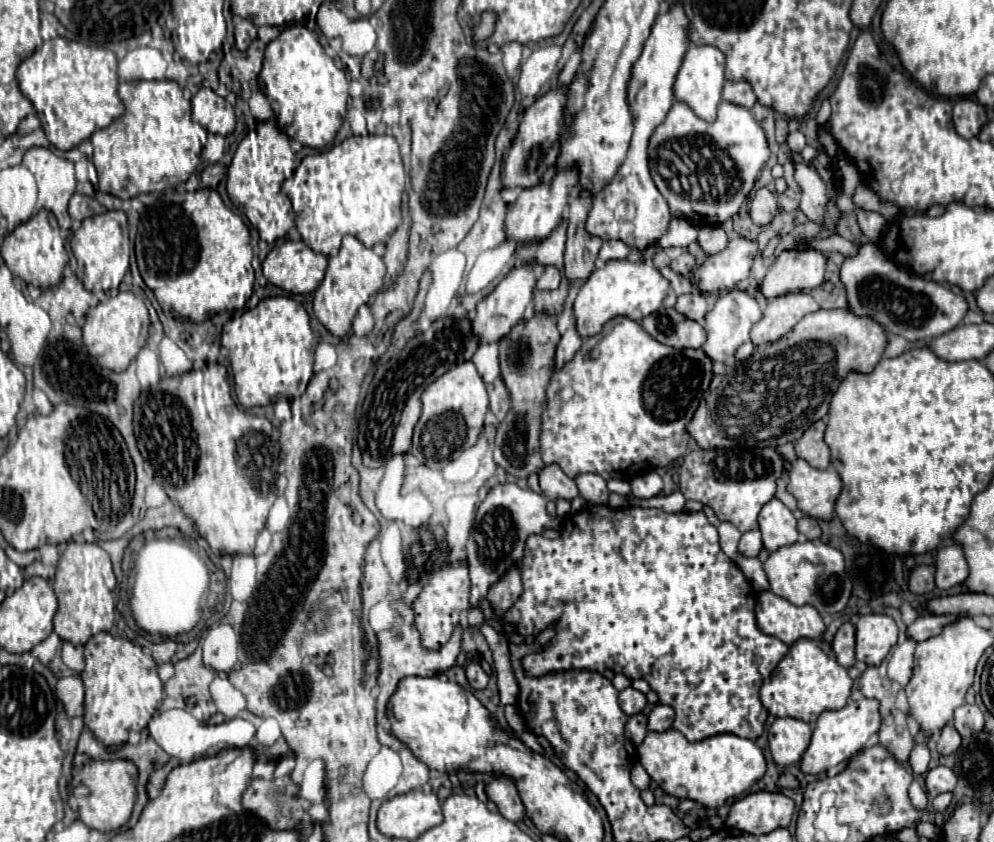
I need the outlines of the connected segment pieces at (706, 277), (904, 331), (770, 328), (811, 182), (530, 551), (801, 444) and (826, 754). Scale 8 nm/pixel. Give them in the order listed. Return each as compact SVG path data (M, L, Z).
M753 240L729 242L727 248L707 260L693 272L695 284L701 292L721 292L735 288L737 282L749 276L751 260L757 256L759 246Z
M871 242L857 244L857 254L843 260L839 276L847 292L847 310L853 310L859 318L873 318L887 334L903 336L909 342L931 340L953 330L967 312L963 296L957 296L947 286L925 280L907 268L899 268Z
M805 292L785 294L773 298L763 308L763 318L751 328L751 340L755 346L773 342L785 336L805 314L817 312L819 304Z
M797 164L795 166L795 180L801 186L801 212L813 220L817 226L825 228L825 206L829 196L827 196L827 188L823 178L817 174L817 170L813 166L807 164Z
M585 506L575 514L567 514L561 524L561 536L557 540L549 540L543 536L531 536L525 546L525 558L521 562L521 576L523 576L523 594L513 604L513 608L505 614L505 620L515 624L519 634L539 634L545 626L555 624L555 636L549 640L541 652L533 656L525 656L525 674L531 678L541 678L555 672L569 672L569 670L591 670L591 672L605 672L607 668L615 674L625 674L627 678L643 678L653 692L657 692L661 704L667 704L675 710L673 728L679 730L689 742L701 742L709 736L731 732L741 738L757 740L763 734L763 726L767 720L767 710L759 700L759 688L763 680L771 676L775 666L781 658L789 652L789 646L783 644L775 636L767 636L757 628L755 622L755 600L749 598L755 594L751 582L739 570L739 566L721 554L719 534L717 528L707 520L705 512L679 512L667 514L657 508L637 508L627 506L621 510L613 510L609 506Z
M825 418L823 420L817 420L813 426L809 426L805 430L805 434L795 442L795 452L797 452L797 458L803 458L807 460L813 468L829 468L831 462L829 462L829 448L827 444L823 442L823 434L825 434Z
M863 698L859 702L855 702L855 700L849 702L841 710L825 710L817 718L811 744L801 758L801 764L799 764L801 770L807 774L821 774L821 772L853 758L855 754L859 754L865 748L869 736L875 734L879 730L879 726L881 726L881 714L879 714L879 702L877 700Z

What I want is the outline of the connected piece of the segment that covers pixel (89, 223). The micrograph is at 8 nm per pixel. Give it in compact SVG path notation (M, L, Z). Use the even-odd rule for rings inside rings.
M121 210L106 211L91 218L85 218L81 228L71 238L71 250L77 258L81 282L87 290L101 288L115 294L123 276L129 270L129 224L127 214Z

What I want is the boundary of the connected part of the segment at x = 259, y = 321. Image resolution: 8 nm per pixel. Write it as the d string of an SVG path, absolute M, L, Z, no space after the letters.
M275 296L261 300L255 308L242 310L223 326L221 344L229 348L236 400L245 408L267 406L279 398L299 398L309 378L313 376L313 332L309 326L309 314L303 304L287 296Z

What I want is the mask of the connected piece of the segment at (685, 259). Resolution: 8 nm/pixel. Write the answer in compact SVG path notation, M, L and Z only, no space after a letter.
M683 252L677 260L671 262L671 270L679 272L679 274L683 274L683 276L687 276L687 274L693 270L693 266L695 266L695 258L693 258L689 252Z

